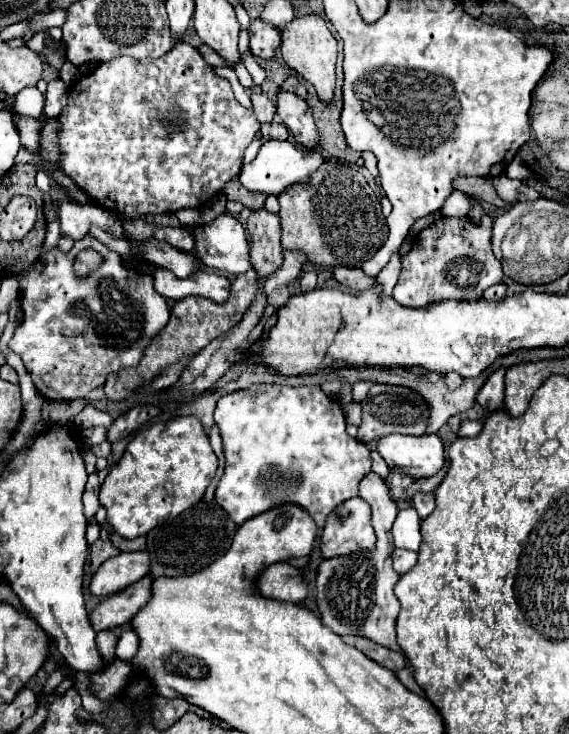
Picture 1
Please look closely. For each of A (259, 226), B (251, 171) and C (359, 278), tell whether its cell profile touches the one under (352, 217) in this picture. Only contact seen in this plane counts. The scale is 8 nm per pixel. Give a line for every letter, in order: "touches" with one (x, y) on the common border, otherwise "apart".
A: touches (281, 231)
B: touches (302, 184)
C: touches (346, 266)

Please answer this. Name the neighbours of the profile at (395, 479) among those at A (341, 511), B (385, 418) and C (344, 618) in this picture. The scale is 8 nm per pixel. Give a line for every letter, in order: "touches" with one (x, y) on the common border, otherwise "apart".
A: apart
B: apart
C: touches (388, 491)

